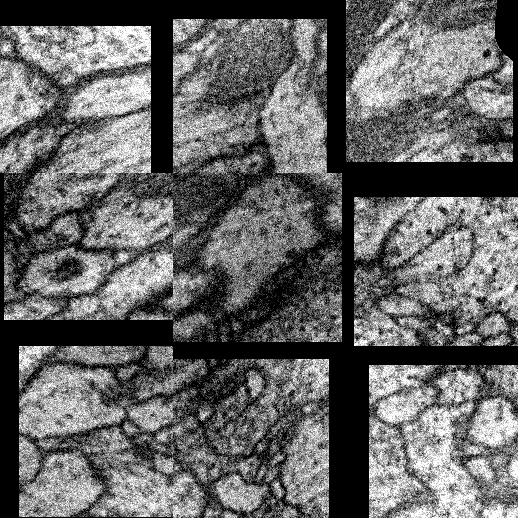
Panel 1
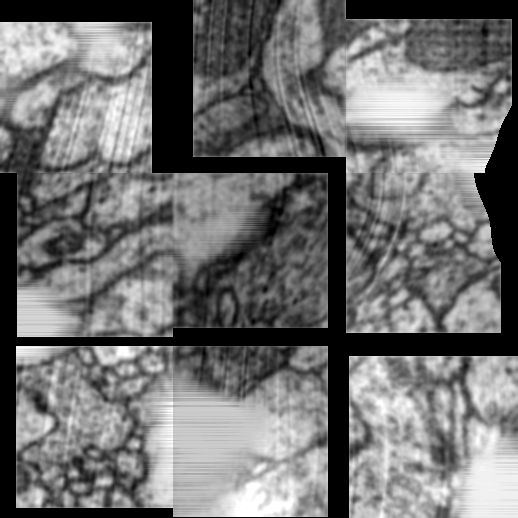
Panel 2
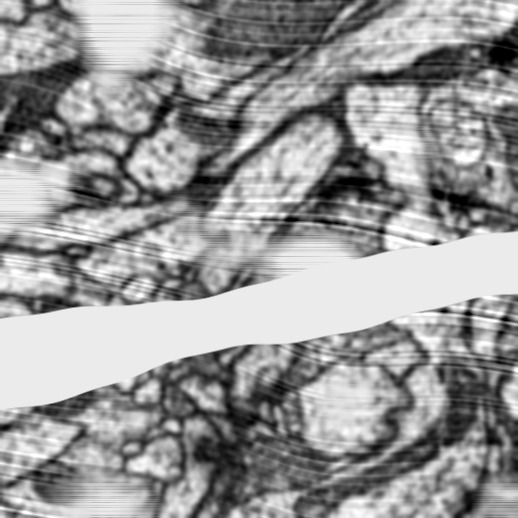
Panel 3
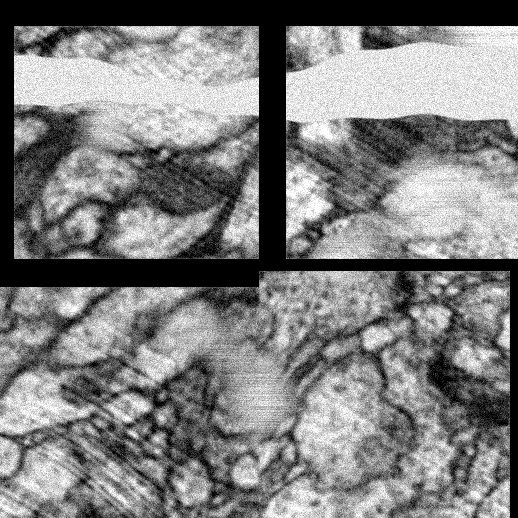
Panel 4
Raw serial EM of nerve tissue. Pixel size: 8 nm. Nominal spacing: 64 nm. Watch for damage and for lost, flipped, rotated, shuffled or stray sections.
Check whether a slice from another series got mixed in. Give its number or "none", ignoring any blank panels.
none

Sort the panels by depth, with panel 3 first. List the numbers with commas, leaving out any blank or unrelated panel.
3, 2, 1, 4

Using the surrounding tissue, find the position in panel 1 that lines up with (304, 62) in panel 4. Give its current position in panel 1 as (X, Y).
(277, 147)

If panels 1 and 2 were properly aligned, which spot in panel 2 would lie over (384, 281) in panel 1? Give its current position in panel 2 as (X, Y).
(350, 198)

